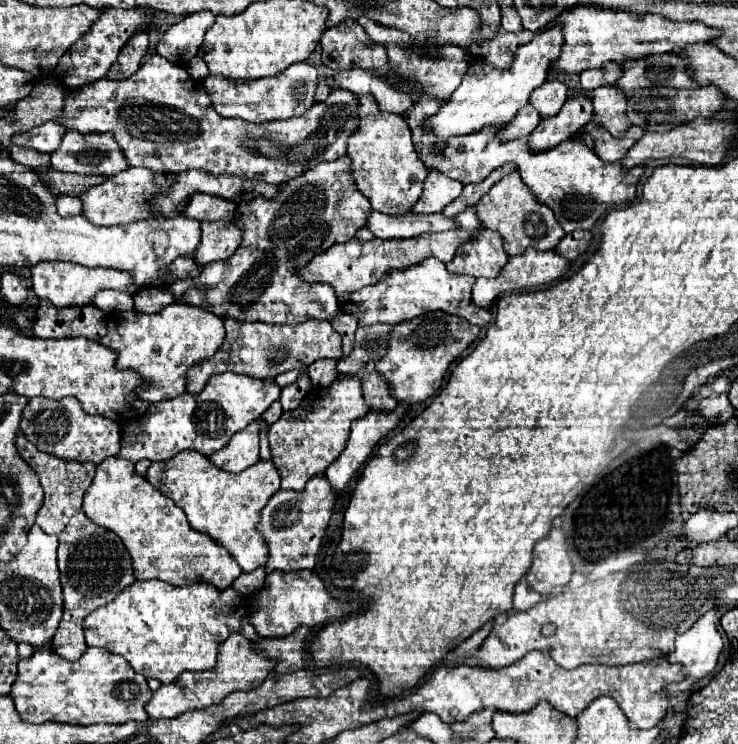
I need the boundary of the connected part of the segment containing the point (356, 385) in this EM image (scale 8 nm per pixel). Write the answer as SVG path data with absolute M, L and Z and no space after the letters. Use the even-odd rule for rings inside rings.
M338 376L328 388L312 388L298 410L284 412L280 420L270 424L270 452L282 478L282 490L304 490L310 478L324 474L326 466L330 466L344 450L352 422L366 412L360 380Z

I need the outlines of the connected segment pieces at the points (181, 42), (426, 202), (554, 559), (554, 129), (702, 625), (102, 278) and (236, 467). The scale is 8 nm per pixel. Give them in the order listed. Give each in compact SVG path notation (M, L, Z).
M210 12L184 16L180 22L172 24L162 34L156 48L158 54L172 64L182 64L182 60L192 60L212 22L214 22L214 14Z
M428 170L422 196L412 206L412 212L414 214L436 214L442 210L442 206L458 198L460 192L462 192L462 184L458 180L452 180L438 170Z
M554 526L550 536L534 546L534 560L526 580L538 594L548 594L554 586L568 584L570 576L572 562L566 550L566 534L560 526Z
M572 94L562 110L548 120L542 120L532 134L528 134L528 144L534 154L550 150L560 142L568 140L578 128L582 128L592 118L592 102L586 94Z
M714 608L706 612L702 618L698 618L688 632L676 636L676 650L670 652L666 658L670 662L682 664L684 680L678 684L670 684L664 690L668 696L690 690L694 682L698 682L716 668L722 650L722 636L716 628L716 622L718 616Z
M40 262L38 266L32 268L32 280L34 286L32 290L36 292L38 298L42 300L50 300L54 306L58 308L66 308L66 306L84 306L90 304L94 294L106 288L112 290L126 290L136 294L140 288L134 286L128 274L122 274L120 270L110 270L110 268L86 268L80 264L70 264L70 262Z
M252 422L246 430L234 434L222 450L210 454L210 462L226 472L242 472L258 462L258 422Z

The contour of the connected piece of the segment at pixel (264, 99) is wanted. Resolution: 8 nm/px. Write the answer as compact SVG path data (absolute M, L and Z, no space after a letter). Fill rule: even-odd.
M306 62L292 64L278 76L254 80L248 84L232 84L222 76L208 76L204 88L212 100L212 106L222 118L242 118L246 122L266 122L266 120L286 120L304 114L306 108L314 104L314 92L318 84L318 72Z

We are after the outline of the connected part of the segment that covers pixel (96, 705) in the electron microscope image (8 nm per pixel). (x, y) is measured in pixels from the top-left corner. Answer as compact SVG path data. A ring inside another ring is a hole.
M40 648L26 662L18 662L18 676L10 698L24 722L66 722L66 724L124 724L130 720L146 722L144 710L152 692L146 678L116 654L102 648L88 648L80 660L68 662L48 648Z

